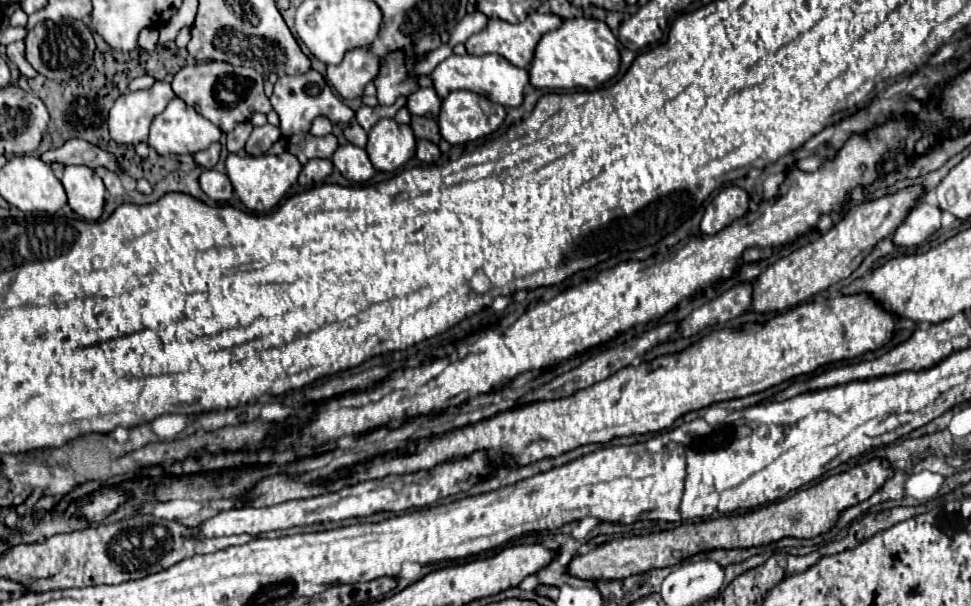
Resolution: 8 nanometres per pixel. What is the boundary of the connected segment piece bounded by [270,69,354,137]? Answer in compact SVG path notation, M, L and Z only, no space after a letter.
M310 69L308 73L302 73L302 75L280 77L274 85L274 93L270 97L270 103L280 117L280 131L284 137L292 137L294 133L308 131L310 123L318 115L328 117L332 123L350 123L354 119L354 111L340 97L336 97L332 93L326 79L314 69Z

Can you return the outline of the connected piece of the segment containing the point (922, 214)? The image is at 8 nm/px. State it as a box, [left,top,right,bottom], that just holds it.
[892,201,942,247]

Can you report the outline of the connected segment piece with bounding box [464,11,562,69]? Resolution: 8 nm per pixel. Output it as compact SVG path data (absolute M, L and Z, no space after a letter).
M536 11L530 13L524 23L516 23L516 25L512 25L512 23L508 23L508 21L502 21L502 19L490 19L488 25L486 25L486 29L480 31L480 33L476 33L476 35L472 35L464 45L466 45L468 53L472 53L472 55L498 53L498 55L506 57L512 65L526 67L526 69L528 69L530 63L532 63L534 49L536 49L540 37L542 37L544 33L552 31L552 29L558 29L560 25L562 25L562 17L552 15L552 13L542 15L542 13L536 13Z

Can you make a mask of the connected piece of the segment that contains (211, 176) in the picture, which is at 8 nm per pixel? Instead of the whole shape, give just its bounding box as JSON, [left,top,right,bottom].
[200,169,234,203]

